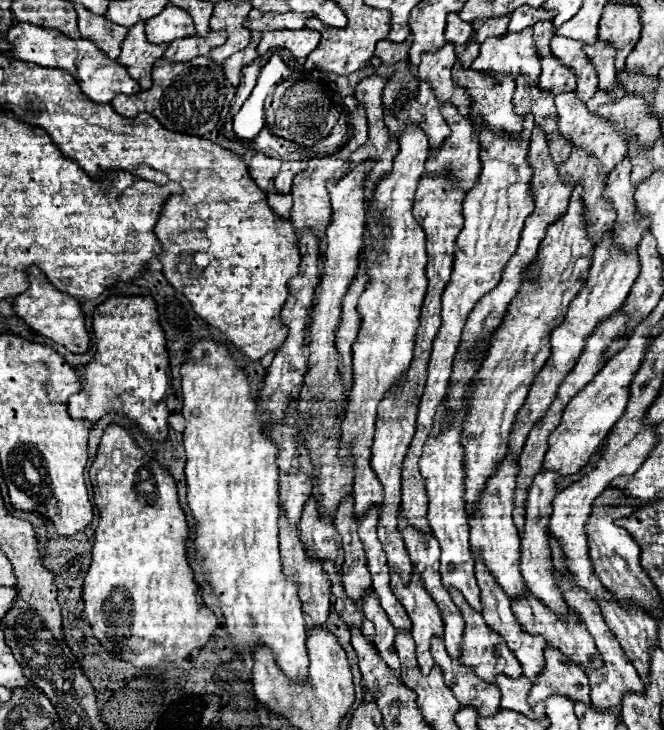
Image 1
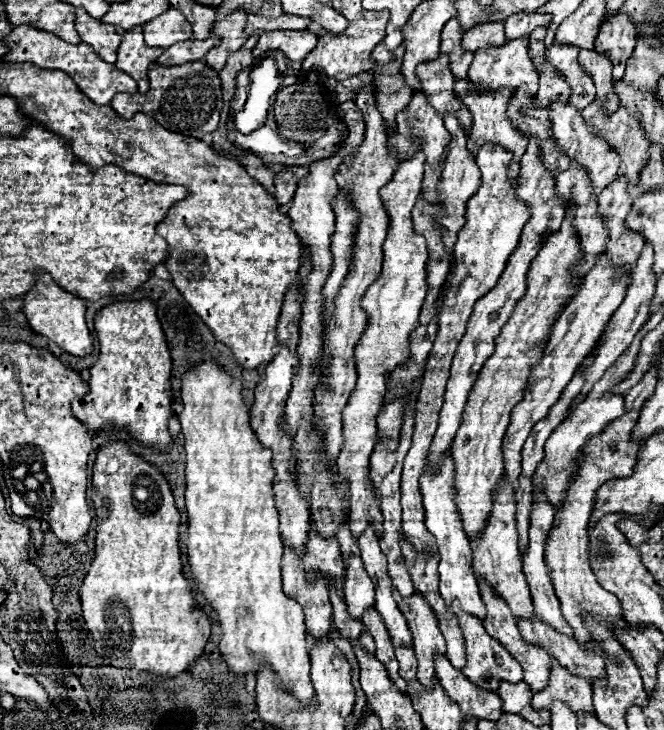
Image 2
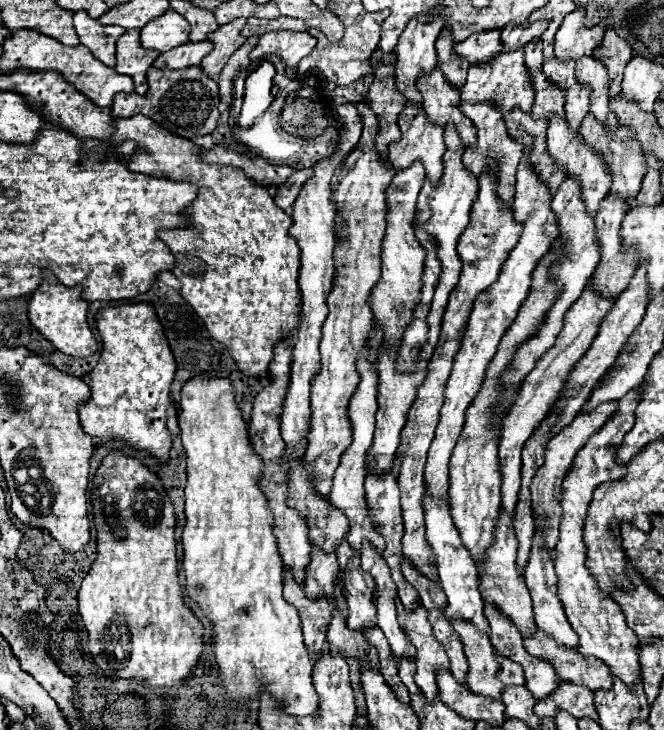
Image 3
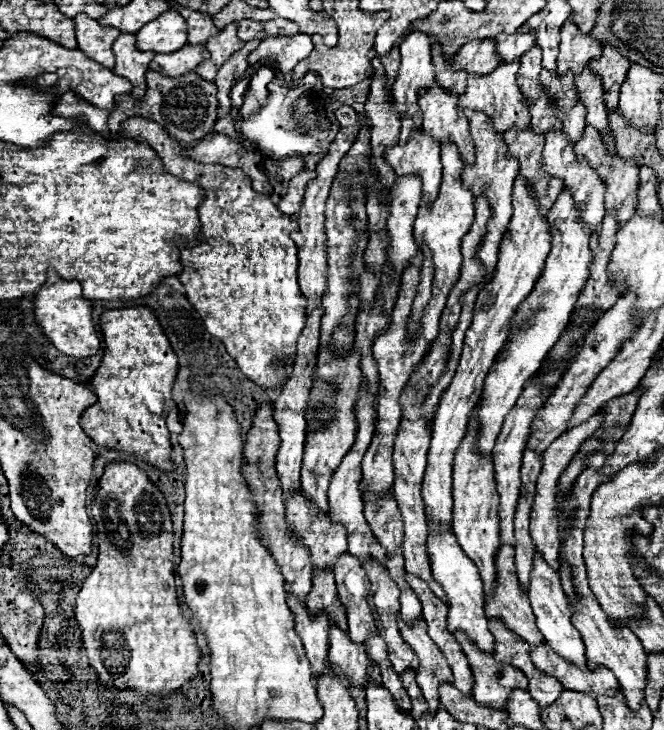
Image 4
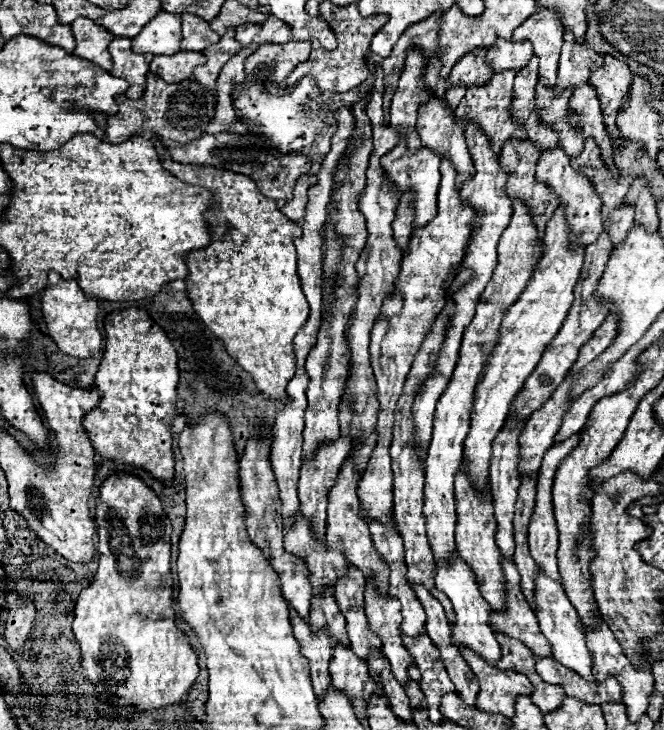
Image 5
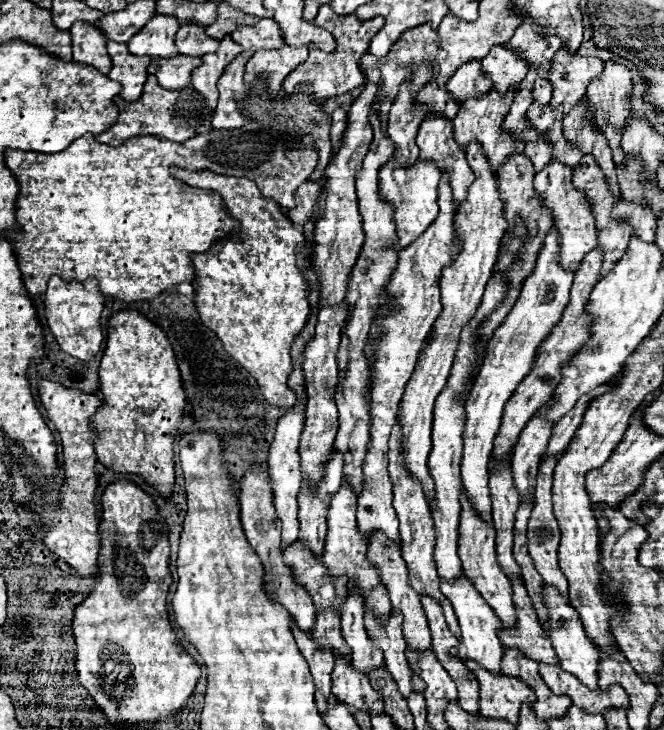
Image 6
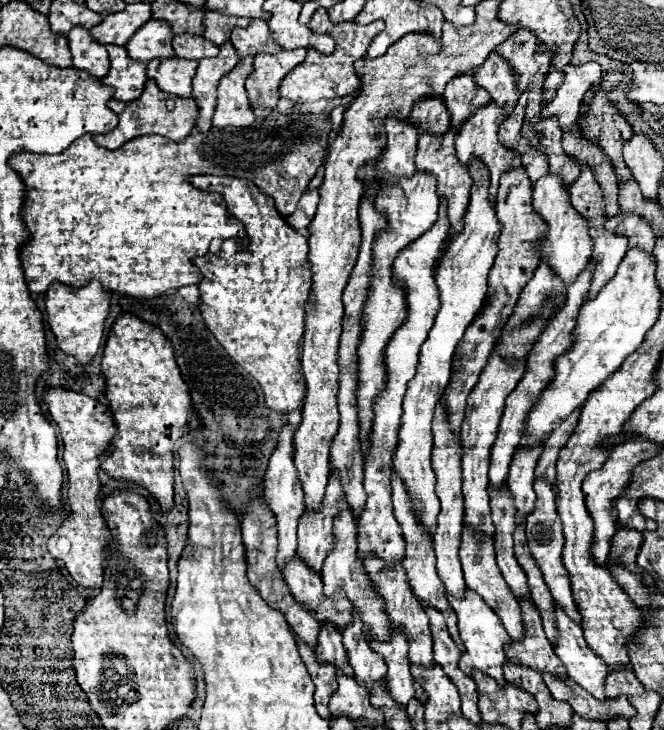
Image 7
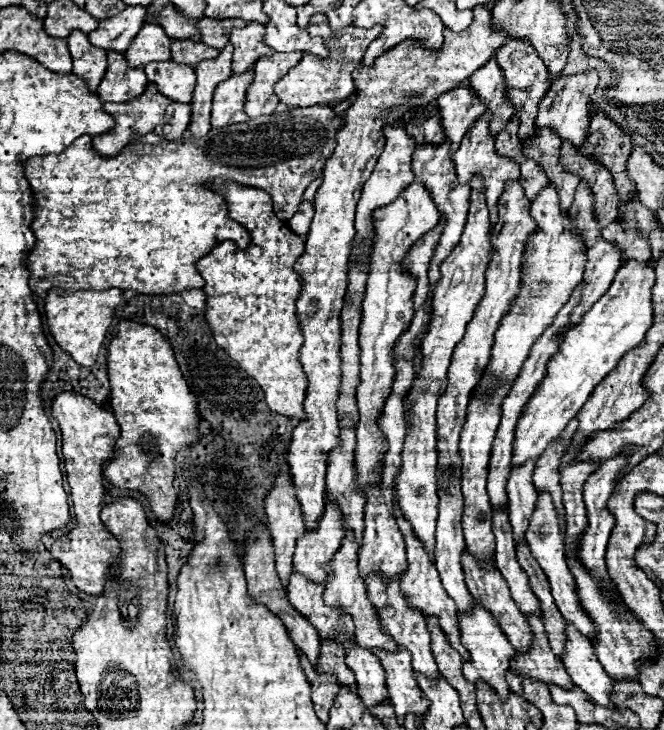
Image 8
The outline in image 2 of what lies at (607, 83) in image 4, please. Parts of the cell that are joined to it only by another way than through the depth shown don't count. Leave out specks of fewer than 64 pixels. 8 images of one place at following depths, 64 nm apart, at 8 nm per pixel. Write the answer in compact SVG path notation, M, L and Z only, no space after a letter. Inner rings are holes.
M614 14L602 20L596 38L596 50L600 50L612 60L614 80L620 80L624 76L624 66L626 60L632 56L634 46L636 46L636 26L626 14Z

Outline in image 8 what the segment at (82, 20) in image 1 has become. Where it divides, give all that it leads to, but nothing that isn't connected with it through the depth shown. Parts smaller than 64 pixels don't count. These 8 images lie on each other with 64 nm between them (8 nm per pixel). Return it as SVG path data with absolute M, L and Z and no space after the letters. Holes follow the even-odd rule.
M74 30L68 36L68 46L70 46L72 60L74 60L74 70L72 72L82 76L90 90L96 90L102 76L106 74L106 68L108 68L106 52L96 50L96 46L92 46L88 42L88 36L80 34L80 30Z

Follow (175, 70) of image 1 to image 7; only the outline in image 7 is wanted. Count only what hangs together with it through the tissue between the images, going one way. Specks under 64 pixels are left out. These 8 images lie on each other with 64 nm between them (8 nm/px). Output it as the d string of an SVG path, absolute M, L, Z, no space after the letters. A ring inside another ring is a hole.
M150 78L146 82L144 92L142 92L140 98L136 98L132 102L110 100L108 104L118 114L120 122L118 122L118 126L112 132L94 136L94 142L98 146L108 148L108 150L116 150L124 142L136 138L136 136L144 136L144 134L160 134L160 136L166 136L166 138L170 138L174 142L180 142L180 140L184 140L186 136L192 134L192 130L196 126L196 118L198 118L198 104L196 104L194 98L176 98L172 94L164 94L156 86L156 82L152 82Z

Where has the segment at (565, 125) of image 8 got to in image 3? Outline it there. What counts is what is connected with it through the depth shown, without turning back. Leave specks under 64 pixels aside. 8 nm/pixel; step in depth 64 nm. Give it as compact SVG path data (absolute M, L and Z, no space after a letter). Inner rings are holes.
M576 8L562 20L554 40L554 54L558 58L578 60L582 56L594 54L594 50L598 48L604 36L604 26L596 24L592 28L586 28L584 18L586 18L586 8Z

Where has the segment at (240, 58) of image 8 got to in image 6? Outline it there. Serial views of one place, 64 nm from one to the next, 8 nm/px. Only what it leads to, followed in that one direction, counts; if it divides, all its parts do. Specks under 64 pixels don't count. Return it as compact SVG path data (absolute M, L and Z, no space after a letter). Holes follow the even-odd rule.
M262 18L256 26L240 26L240 30L232 32L234 42L238 42L244 50L278 50L284 46L284 38L280 26L276 26L274 18Z

